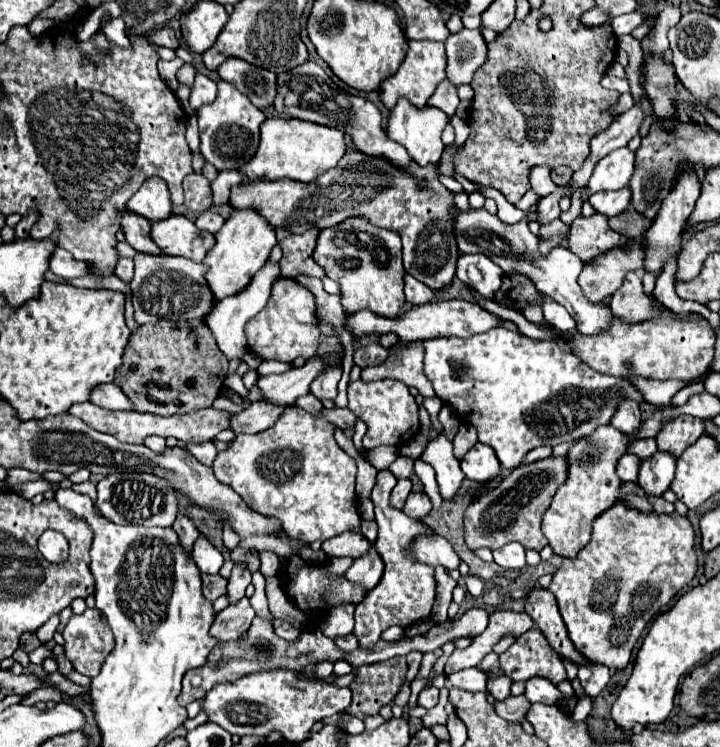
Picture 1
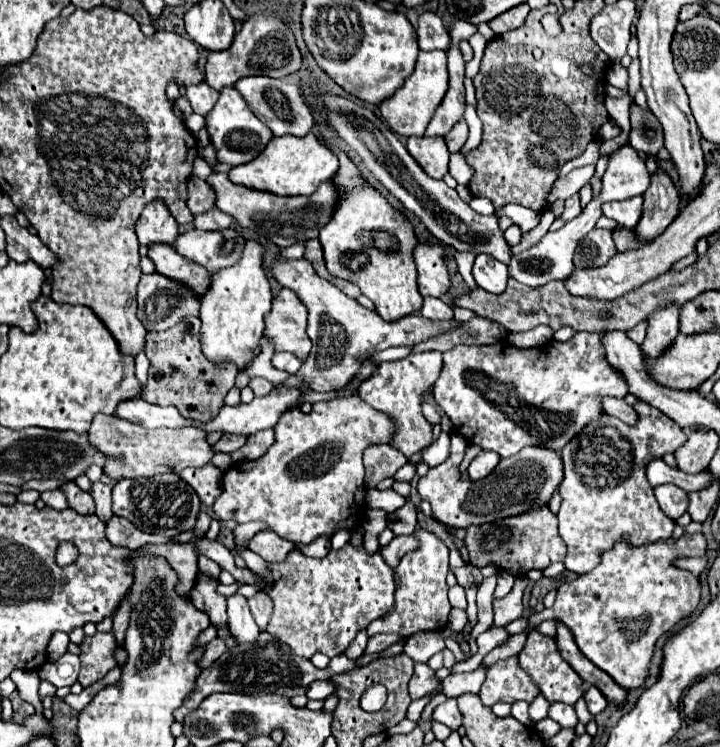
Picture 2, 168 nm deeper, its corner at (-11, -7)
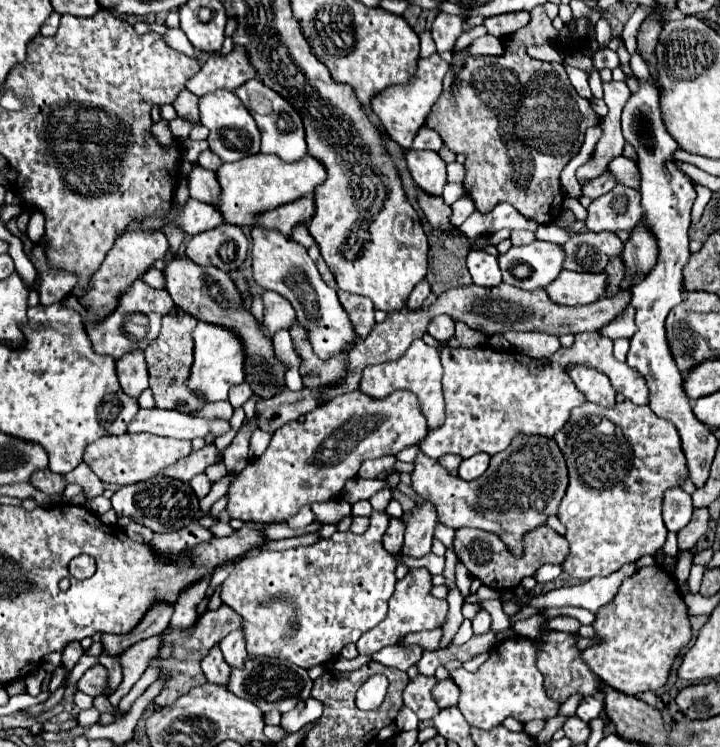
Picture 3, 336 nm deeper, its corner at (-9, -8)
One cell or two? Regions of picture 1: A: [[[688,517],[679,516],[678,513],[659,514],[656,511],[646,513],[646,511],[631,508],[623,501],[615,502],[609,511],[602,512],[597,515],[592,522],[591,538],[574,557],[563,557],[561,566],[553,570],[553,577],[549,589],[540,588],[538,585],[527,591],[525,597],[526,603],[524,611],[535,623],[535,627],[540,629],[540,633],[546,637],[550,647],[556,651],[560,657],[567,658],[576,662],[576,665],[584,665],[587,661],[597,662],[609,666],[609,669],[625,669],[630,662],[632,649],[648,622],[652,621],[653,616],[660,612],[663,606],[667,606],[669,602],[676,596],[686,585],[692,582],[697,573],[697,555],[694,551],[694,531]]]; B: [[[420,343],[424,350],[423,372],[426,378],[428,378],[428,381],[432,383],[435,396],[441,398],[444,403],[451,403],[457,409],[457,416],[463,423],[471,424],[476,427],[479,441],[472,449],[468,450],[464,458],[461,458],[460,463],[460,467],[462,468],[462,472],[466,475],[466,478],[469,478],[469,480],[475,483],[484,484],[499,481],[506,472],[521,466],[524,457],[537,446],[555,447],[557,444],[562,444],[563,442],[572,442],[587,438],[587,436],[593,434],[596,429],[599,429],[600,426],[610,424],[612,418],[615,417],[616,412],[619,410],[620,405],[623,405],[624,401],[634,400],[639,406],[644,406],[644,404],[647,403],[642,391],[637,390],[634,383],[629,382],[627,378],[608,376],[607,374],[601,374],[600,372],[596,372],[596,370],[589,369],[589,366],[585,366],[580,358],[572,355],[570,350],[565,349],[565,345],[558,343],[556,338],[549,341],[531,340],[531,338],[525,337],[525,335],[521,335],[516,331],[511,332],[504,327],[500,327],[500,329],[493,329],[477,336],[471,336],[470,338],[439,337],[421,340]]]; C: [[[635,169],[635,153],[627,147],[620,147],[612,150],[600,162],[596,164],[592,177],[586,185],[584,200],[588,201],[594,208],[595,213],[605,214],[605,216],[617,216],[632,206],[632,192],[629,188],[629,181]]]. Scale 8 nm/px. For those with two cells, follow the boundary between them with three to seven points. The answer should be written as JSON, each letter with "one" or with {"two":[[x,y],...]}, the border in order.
{"A":{"two":[[549,588],[556,600],[557,608],[569,640],[587,660]]},"B":{"two":[[478,441],[487,443],[492,448],[504,473]]},"C":{"two":[[628,186],[625,185],[619,189],[612,190],[599,189],[588,200]]}}

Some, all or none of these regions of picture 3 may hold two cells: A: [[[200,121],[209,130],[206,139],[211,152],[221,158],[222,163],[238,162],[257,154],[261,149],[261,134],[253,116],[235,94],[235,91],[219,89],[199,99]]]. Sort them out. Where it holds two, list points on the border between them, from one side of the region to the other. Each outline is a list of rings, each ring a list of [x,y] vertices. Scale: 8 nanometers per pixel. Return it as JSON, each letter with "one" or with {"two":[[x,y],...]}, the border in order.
{"A":"one"}

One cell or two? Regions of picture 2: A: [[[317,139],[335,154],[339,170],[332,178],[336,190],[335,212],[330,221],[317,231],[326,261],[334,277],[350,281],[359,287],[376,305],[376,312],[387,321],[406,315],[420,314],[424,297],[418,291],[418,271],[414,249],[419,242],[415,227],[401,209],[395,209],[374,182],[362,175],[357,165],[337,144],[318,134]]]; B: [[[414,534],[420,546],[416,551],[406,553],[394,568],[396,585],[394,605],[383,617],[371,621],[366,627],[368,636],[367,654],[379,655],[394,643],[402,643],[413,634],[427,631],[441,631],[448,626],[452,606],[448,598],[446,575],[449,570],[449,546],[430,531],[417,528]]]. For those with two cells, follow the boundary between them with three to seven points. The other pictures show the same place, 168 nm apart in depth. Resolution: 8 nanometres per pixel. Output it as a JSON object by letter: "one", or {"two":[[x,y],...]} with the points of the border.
{"A":"one","B":{"two":[[368,638],[378,633],[386,632],[399,633],[405,638]]}}

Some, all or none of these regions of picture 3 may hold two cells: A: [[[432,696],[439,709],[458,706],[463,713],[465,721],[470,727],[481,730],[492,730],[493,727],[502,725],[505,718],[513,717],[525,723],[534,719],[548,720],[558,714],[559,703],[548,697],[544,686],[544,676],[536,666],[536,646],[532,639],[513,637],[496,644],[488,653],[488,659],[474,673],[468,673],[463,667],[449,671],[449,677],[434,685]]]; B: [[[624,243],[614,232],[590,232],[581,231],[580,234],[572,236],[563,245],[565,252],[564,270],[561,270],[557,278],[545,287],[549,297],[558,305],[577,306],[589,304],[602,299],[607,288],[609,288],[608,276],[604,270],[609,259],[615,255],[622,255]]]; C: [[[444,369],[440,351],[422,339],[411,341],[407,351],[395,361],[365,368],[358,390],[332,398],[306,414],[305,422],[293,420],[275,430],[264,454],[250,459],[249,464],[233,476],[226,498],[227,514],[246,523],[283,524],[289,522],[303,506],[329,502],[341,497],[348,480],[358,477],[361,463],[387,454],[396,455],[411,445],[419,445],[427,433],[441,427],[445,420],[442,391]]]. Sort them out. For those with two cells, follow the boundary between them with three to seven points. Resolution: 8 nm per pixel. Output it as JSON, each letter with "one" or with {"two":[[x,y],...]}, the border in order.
{"A":{"two":[[449,676],[460,692],[456,705]]},"B":{"two":[[564,269],[584,271],[603,272]]},"C":{"two":[[358,390],[370,397],[381,399],[398,389],[407,389],[417,398],[429,430]]}}

